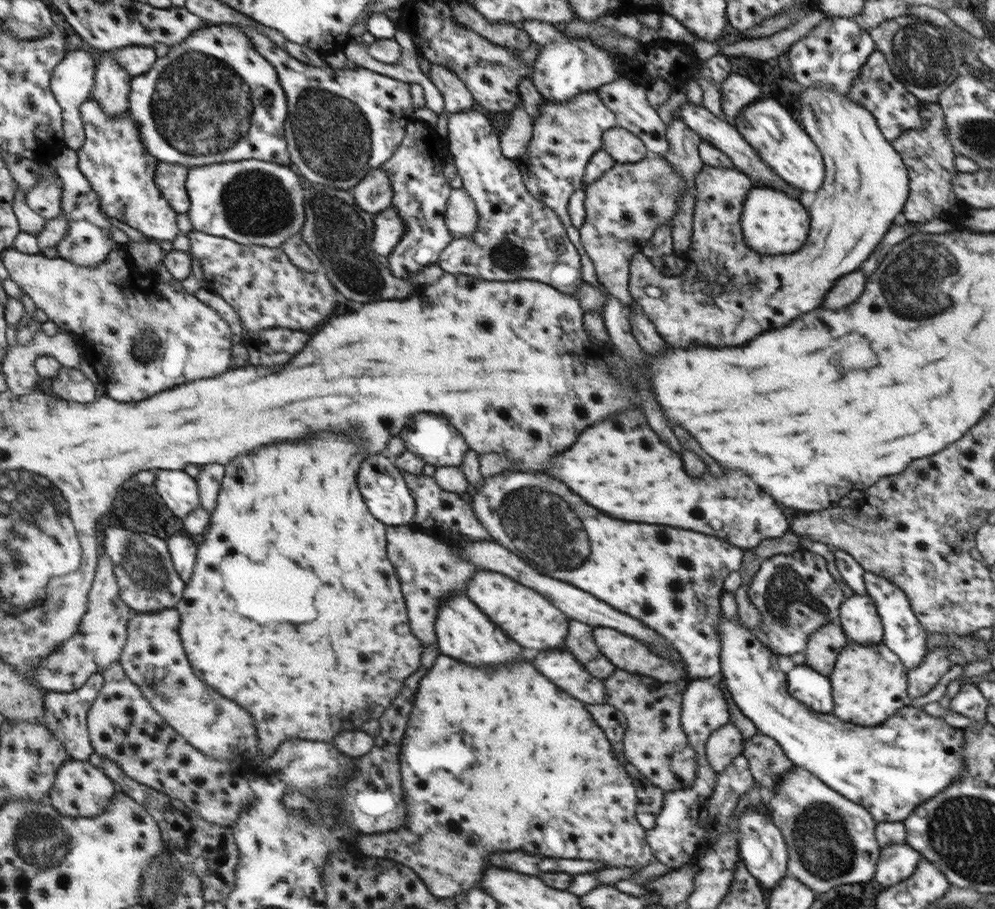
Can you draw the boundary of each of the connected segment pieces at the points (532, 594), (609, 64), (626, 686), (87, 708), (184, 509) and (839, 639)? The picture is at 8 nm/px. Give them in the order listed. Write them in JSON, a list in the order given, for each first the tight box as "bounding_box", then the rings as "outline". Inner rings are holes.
[{"bounding_box":[465,571,570,652],"outline":[[[476,571],[466,585],[465,592],[494,624],[502,624],[502,630],[523,648],[534,648],[536,652],[560,648],[569,634],[570,618],[557,605],[552,606],[542,593],[528,588],[499,572]]]},{"bounding_box":[523,20,620,103],"outline":[[[525,20],[523,29],[530,35],[532,42],[540,44],[542,50],[532,66],[529,80],[545,100],[566,103],[578,94],[597,89],[603,84],[616,82],[620,74],[613,56],[607,49],[594,45],[587,39],[570,39],[563,29],[541,20]]]},{"bounding_box":[602,669,700,790],"outline":[[[622,669],[615,670],[602,682],[606,684],[606,703],[626,717],[623,749],[627,761],[662,790],[684,790],[693,786],[699,776],[700,762],[682,724],[684,695],[676,690],[677,686]]]},{"bounding_box":[46,673,105,760],"outline":[[[97,673],[86,683],[85,687],[75,692],[49,691],[46,695],[46,722],[47,726],[66,745],[69,754],[76,760],[90,760],[92,754],[97,753],[94,746],[91,730],[89,729],[89,716],[96,699],[102,693],[105,685],[103,673]]]},{"bounding_box":[156,470,203,518],"outline":[[[157,470],[156,487],[166,499],[167,505],[182,518],[193,514],[203,506],[201,487],[197,478],[184,470]]]},{"bounding_box":[805,623,849,677],"outline":[[[828,623],[825,627],[817,628],[809,636],[805,664],[828,677],[835,667],[840,651],[848,646],[848,642],[849,638],[838,623]]]}]

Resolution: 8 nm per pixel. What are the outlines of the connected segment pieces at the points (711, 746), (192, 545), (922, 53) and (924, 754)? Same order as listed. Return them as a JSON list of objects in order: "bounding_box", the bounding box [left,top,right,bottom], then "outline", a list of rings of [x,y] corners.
[{"bounding_box":[705,722,745,771],"outline":[[[732,722],[715,730],[705,744],[705,762],[711,763],[715,771],[722,771],[734,758],[742,755],[745,738]]]},{"bounding_box":[168,536,200,584],"outline":[[[174,536],[168,540],[175,567],[189,584],[193,580],[195,567],[199,559],[200,539],[190,536]]]},{"bounding_box":[869,15,965,103],"outline":[[[906,15],[885,20],[869,30],[876,49],[885,55],[889,68],[918,100],[936,103],[941,92],[958,78],[960,66],[965,66],[963,44],[942,27],[937,27],[924,19]]]},{"bounding_box":[717,615,965,823],"outline":[[[722,615],[719,618],[719,623],[717,624],[717,631],[719,636],[721,636],[721,665],[724,669],[722,671],[722,678],[726,682],[726,688],[730,691],[732,695],[732,700],[734,704],[740,708],[744,713],[744,716],[747,716],[755,724],[755,727],[759,730],[760,733],[766,736],[774,737],[774,740],[778,741],[778,744],[786,752],[787,756],[796,766],[801,766],[802,768],[808,769],[811,773],[814,773],[822,781],[825,781],[830,788],[837,790],[841,793],[842,796],[848,797],[851,801],[854,801],[856,804],[863,805],[876,817],[879,823],[897,823],[903,822],[913,814],[916,810],[916,806],[928,798],[932,798],[934,794],[942,792],[945,790],[949,784],[959,779],[961,775],[961,770],[965,765],[963,760],[965,759],[965,733],[963,729],[954,728],[943,719],[938,718],[937,716],[930,716],[929,713],[924,711],[922,707],[912,707],[906,705],[902,707],[896,715],[893,715],[888,721],[876,725],[875,727],[866,727],[859,724],[852,724],[842,719],[839,719],[837,716],[831,714],[822,714],[814,712],[813,709],[810,709],[807,705],[802,704],[798,699],[792,698],[792,694],[786,692],[786,674],[778,668],[778,656],[776,653],[768,650],[762,642],[756,640],[756,636],[746,628],[742,626],[738,619],[728,619]]]}]

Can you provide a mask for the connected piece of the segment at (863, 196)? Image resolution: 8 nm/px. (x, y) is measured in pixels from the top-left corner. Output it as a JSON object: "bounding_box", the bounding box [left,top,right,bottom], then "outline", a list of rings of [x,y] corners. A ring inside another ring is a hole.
{"bounding_box":[629,86,909,348],"outline":[[[811,86],[810,88],[801,88],[794,92],[794,98],[800,98],[800,110],[797,110],[802,124],[805,124],[806,132],[813,137],[824,157],[825,163],[825,182],[824,186],[817,191],[816,204],[810,204],[810,212],[814,212],[814,230],[810,231],[810,236],[806,248],[804,246],[798,249],[798,252],[785,255],[761,255],[754,249],[751,249],[745,240],[745,234],[741,222],[742,212],[744,212],[745,200],[748,198],[749,190],[753,187],[753,182],[744,172],[738,171],[736,168],[716,168],[704,164],[702,170],[695,178],[695,205],[693,212],[693,229],[691,234],[691,243],[688,250],[682,254],[682,258],[687,262],[685,271],[680,274],[672,275],[668,280],[668,275],[656,274],[656,276],[636,276],[636,258],[632,260],[632,275],[629,277],[629,291],[631,297],[643,310],[643,313],[649,317],[650,320],[657,327],[658,334],[665,340],[667,344],[679,346],[680,348],[688,348],[689,346],[738,346],[738,344],[746,344],[748,340],[756,338],[758,334],[772,330],[772,328],[782,328],[786,324],[792,323],[800,315],[807,312],[814,311],[821,306],[823,300],[826,299],[827,294],[831,288],[835,286],[842,276],[850,274],[861,267],[865,260],[873,254],[880,243],[884,241],[885,235],[888,234],[890,228],[895,222],[902,218],[905,204],[909,198],[909,175],[908,169],[905,167],[904,160],[901,153],[897,151],[892,145],[892,142],[886,140],[884,133],[881,131],[880,125],[877,123],[876,117],[866,109],[864,105],[858,104],[852,97],[838,94],[835,90],[829,88],[822,88],[821,86]]]}

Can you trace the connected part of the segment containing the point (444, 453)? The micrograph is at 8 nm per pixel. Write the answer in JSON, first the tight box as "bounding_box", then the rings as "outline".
{"bounding_box":[398,413,470,468],"outline":[[[431,413],[413,416],[398,435],[406,444],[406,451],[421,456],[436,468],[459,467],[470,450],[463,436],[445,416]]]}

